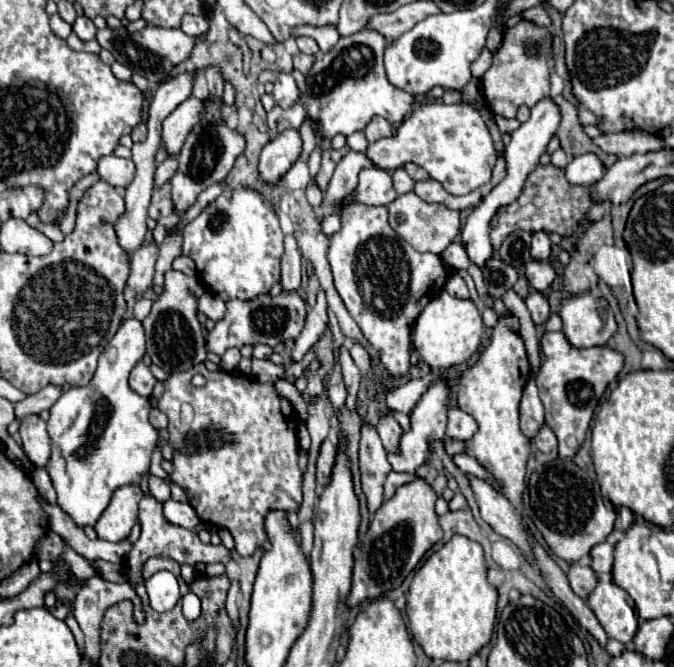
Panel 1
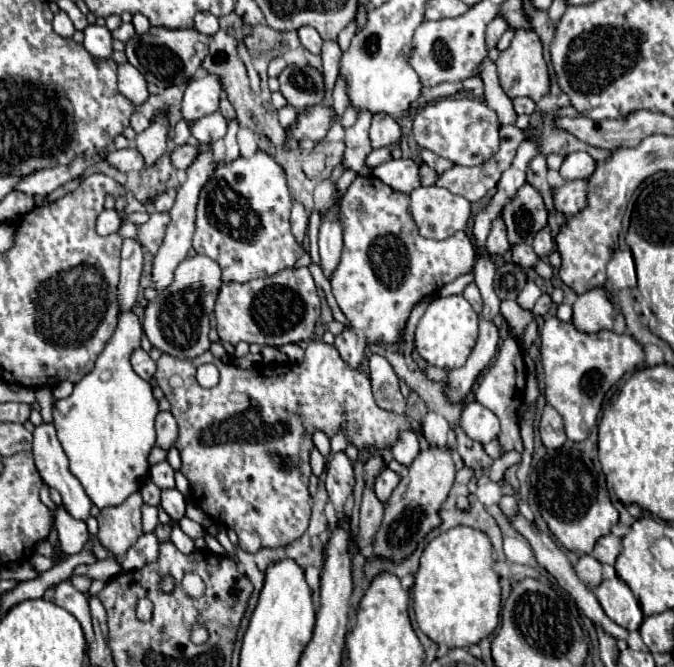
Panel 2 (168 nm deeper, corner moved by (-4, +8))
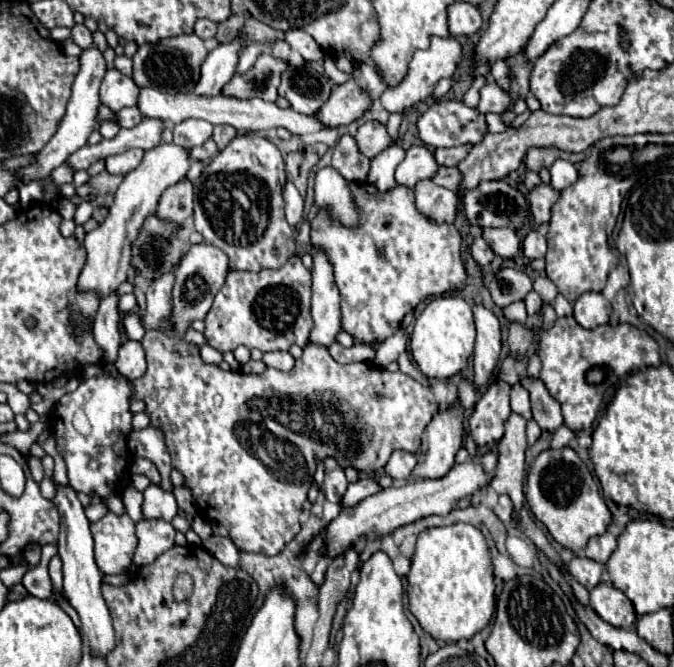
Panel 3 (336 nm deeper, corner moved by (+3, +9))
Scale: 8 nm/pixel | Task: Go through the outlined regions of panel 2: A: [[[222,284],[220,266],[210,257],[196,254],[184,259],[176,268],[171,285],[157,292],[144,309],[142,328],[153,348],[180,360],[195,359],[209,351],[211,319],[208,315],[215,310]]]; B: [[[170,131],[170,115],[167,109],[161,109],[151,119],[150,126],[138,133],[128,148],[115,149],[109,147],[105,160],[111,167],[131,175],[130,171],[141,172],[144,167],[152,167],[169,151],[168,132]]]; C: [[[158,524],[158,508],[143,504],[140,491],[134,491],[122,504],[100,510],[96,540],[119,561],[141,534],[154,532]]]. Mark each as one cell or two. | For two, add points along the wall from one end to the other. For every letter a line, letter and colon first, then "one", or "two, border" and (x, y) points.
A: one
B: two, border (131, 145), (141, 155), (145, 166)
C: two, border (143, 504), (140, 512), (141, 531), (143, 533)

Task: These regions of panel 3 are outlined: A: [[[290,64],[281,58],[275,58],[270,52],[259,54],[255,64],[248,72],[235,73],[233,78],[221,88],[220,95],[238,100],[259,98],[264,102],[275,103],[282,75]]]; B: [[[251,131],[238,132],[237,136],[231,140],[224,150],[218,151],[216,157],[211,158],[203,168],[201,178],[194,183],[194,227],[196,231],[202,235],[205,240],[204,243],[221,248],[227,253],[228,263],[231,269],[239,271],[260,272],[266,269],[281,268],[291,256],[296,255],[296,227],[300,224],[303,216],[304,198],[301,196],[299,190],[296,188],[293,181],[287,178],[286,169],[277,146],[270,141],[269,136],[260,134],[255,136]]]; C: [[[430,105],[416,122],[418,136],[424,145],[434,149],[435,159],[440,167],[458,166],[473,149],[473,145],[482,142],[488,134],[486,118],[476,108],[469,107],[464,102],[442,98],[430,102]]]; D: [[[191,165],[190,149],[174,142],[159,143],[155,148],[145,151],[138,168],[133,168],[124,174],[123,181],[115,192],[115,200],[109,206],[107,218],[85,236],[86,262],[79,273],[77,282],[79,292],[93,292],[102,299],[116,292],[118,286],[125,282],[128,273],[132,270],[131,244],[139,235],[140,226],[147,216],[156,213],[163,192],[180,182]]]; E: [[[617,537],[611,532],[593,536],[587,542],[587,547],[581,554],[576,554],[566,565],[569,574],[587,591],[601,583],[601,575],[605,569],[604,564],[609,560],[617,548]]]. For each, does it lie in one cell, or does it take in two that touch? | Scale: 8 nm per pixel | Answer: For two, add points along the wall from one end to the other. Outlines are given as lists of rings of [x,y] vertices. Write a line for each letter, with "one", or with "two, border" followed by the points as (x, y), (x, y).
A: one
B: two, border (287, 178), (282, 191), (283, 210), (286, 221), (295, 228)
C: two, border (472, 145), (470, 143), (461, 143), (459, 145), (441, 146), (434, 149)
D: one
E: two, border (581, 553), (592, 559), (603, 565)

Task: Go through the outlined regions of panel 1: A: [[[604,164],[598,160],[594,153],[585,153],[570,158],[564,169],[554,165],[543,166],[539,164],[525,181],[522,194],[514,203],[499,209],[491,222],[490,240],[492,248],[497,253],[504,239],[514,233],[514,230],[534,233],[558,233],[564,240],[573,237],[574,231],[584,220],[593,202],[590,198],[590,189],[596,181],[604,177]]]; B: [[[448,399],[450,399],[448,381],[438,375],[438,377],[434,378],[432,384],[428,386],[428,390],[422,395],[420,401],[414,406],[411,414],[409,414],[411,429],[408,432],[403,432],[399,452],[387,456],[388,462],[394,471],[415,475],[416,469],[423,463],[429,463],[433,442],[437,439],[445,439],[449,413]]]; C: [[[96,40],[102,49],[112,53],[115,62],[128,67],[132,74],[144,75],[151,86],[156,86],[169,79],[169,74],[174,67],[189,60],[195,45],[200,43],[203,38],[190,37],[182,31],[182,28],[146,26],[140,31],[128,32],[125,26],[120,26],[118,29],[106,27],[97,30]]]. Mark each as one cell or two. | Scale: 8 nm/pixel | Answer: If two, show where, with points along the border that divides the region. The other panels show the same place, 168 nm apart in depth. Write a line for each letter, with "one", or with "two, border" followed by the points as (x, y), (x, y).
A: two, border (564, 169), (565, 178), (571, 184), (590, 186)
B: one
C: one

